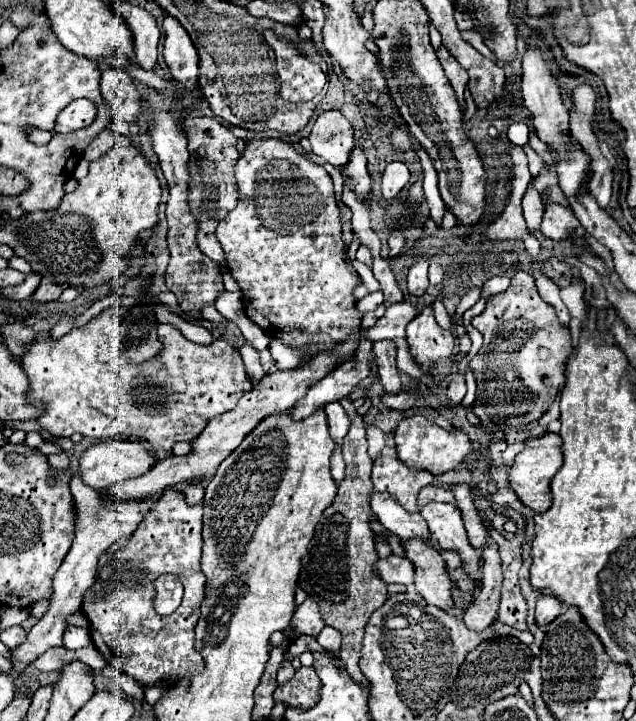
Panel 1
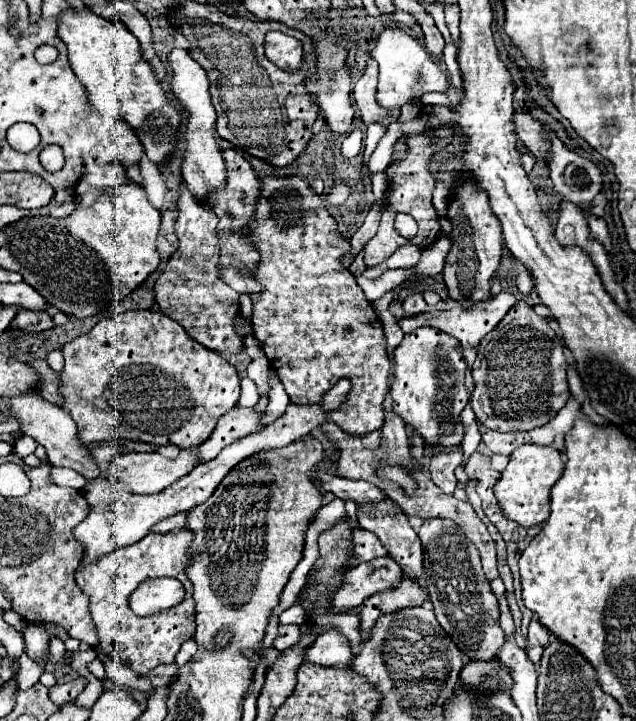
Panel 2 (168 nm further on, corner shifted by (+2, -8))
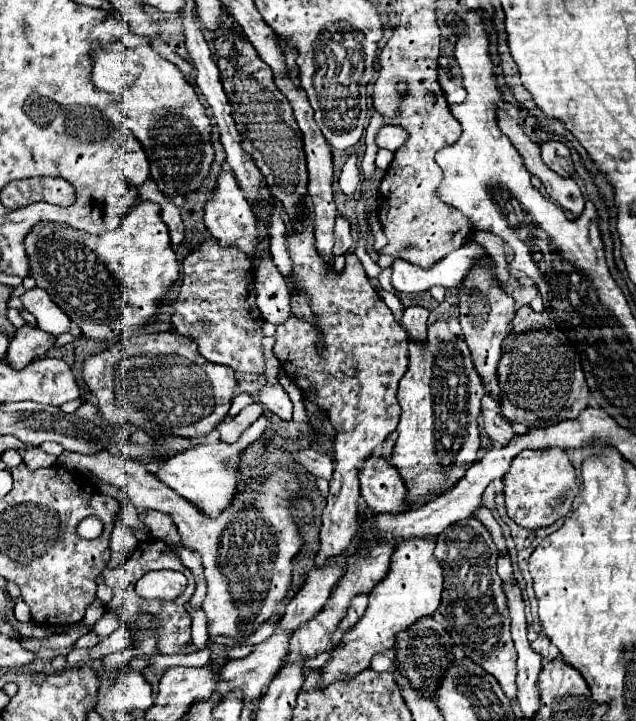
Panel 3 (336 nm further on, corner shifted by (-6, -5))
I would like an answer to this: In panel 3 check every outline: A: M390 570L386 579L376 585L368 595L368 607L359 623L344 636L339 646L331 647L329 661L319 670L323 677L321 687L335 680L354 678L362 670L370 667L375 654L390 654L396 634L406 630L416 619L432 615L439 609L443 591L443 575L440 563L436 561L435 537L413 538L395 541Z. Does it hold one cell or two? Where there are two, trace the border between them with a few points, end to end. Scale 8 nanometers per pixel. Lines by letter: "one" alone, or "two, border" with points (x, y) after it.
A: one

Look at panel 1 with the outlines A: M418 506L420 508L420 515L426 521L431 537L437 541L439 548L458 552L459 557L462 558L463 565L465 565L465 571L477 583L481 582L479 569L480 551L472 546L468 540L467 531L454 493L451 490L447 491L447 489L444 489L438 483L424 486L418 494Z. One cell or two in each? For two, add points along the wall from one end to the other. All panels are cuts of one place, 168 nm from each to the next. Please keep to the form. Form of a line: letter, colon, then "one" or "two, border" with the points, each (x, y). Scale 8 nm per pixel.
A: two, border (456, 505), (449, 502), (430, 501), (420, 508)

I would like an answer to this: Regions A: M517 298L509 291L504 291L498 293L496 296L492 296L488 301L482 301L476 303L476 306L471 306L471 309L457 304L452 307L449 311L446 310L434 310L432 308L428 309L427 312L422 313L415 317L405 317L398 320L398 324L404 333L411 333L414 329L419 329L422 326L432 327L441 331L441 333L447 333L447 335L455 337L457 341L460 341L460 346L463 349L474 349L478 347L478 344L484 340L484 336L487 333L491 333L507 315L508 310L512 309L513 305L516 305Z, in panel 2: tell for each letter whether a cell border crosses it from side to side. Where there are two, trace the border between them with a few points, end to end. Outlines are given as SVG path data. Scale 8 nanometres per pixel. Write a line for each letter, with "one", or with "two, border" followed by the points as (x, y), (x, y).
A: one

